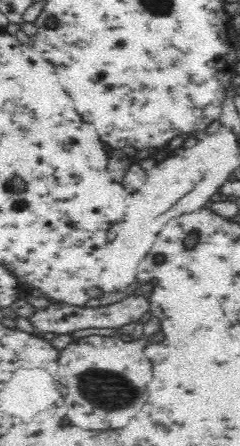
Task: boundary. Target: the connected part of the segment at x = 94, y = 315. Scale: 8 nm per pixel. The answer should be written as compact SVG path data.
M130 294L129 296L125 296L121 301L99 307L77 306L65 304L64 302L49 304L44 309L36 309L28 319L35 331L44 332L48 336L51 336L57 333L70 334L76 330L91 327L120 328L128 323L138 321L146 312L150 312L150 302L144 296Z

